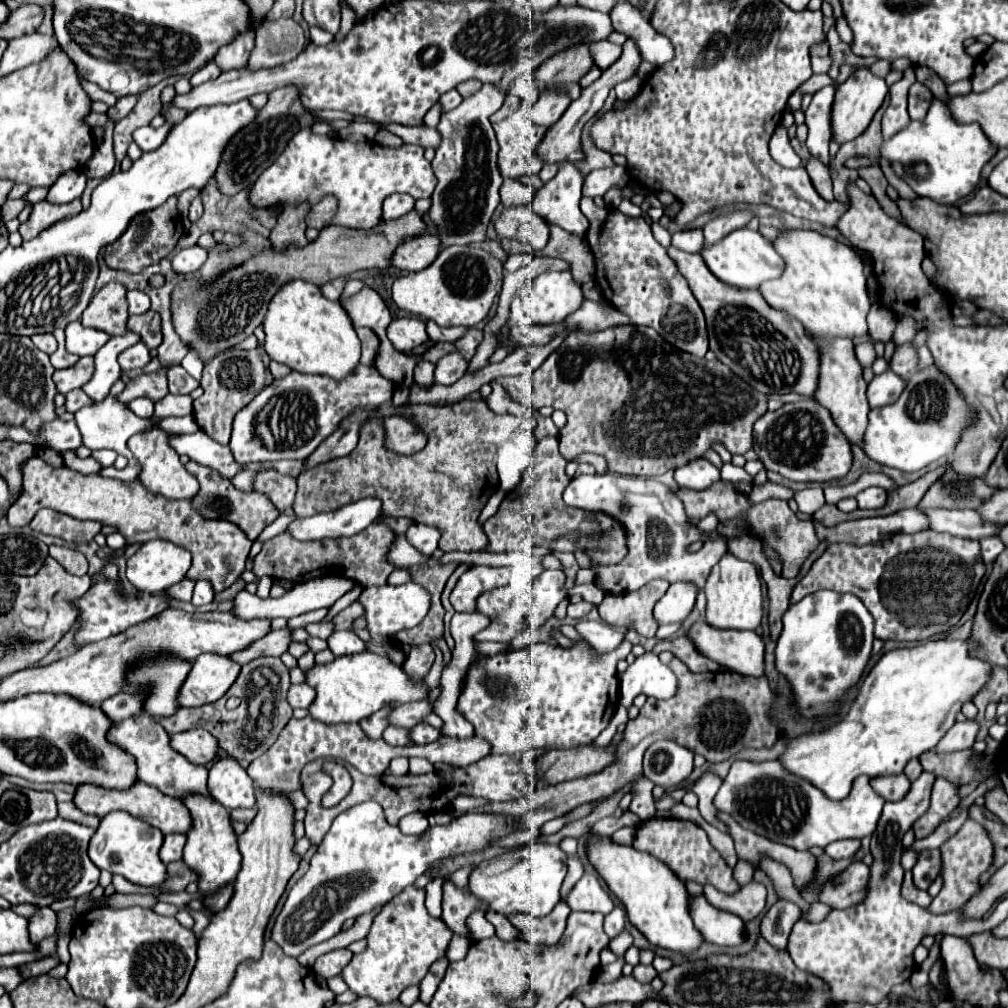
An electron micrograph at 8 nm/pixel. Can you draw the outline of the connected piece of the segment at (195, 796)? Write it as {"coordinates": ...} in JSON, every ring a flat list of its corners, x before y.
{"coordinates":[[188,793,184,799,184,805,190,811,192,827,186,833,188,841,184,847,184,861,190,869,194,869,200,875,200,891,204,897,214,895,224,883,236,879,240,869,240,851,238,851,238,835,234,833,230,813,218,805,218,801,212,801,206,795,200,793]]}

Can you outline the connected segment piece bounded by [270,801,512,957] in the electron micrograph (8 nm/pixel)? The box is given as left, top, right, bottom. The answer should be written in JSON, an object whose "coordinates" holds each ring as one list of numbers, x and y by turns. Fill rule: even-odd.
{"coordinates":[[358,803,334,819,312,857,308,873,286,895,270,939,278,943,286,955,298,957,308,947,340,933,346,919,354,919,372,911,376,905,392,901,402,889,412,885,432,861,482,851,494,839,508,835,506,825,510,823,512,819,506,821,506,817,500,815,462,815,450,825,430,827,424,835,414,837,390,825,378,803]]}

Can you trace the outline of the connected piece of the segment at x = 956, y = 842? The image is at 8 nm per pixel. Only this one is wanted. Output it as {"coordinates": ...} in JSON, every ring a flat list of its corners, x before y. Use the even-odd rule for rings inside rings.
{"coordinates":[[966,821,960,831,956,835,952,835,942,847,942,875,944,875,944,885,940,889,940,895,934,897,932,905,928,907,930,913,940,915,940,913,950,913,960,909,968,897,972,897,980,885,978,885,978,875,982,871,988,869,988,865,992,863,992,853,994,853,994,845,988,837,988,833,974,821]]}

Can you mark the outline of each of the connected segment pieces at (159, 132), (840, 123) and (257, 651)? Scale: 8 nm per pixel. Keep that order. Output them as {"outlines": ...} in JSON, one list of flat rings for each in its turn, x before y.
{"outlines":[[[164,123,158,129,140,127,140,129,134,131,134,141,138,143,138,147,142,151,154,151,154,149,158,149,164,143,164,139,166,139,166,135,168,135,170,129,172,129,172,123]],[[858,69,844,83,836,85,836,95,834,95,832,113,830,113,832,141,838,145,844,145,848,141,854,141,858,135,862,135,866,131,866,127,870,125,874,113,884,103,886,93,888,93,888,85,884,83,884,79,874,77,868,69]],[[290,627,282,629,282,631,272,631,270,635,262,637,262,641,256,641,250,649,244,649,244,653,234,653,230,657,234,657,234,661,238,661,240,665,246,665,248,661,254,661,258,657,280,657,282,653,288,651,290,643,292,643,292,635,290,635]]]}

